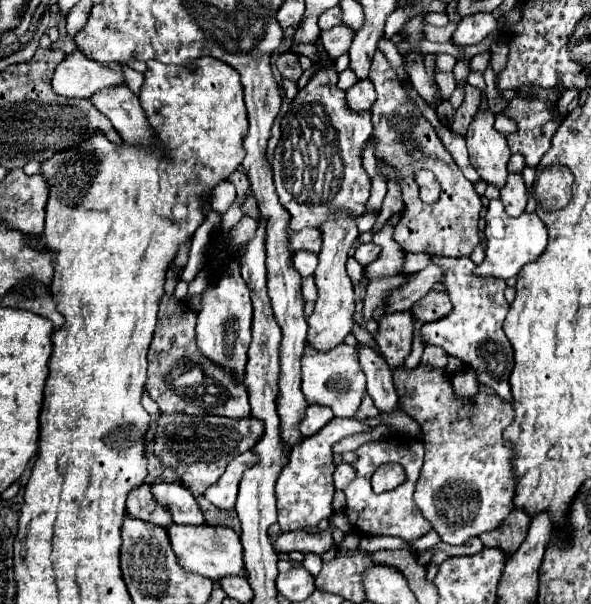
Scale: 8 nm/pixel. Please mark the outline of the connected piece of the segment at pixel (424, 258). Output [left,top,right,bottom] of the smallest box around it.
[402,253,432,273]

